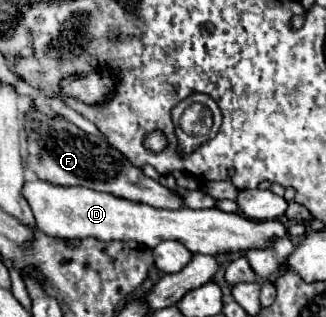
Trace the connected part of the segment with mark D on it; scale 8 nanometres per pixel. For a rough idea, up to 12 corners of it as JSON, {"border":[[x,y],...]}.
{"border":[[23,185],[61,239],[175,239],[191,253],[273,247],[281,221],[131,203],[87,187]]}

